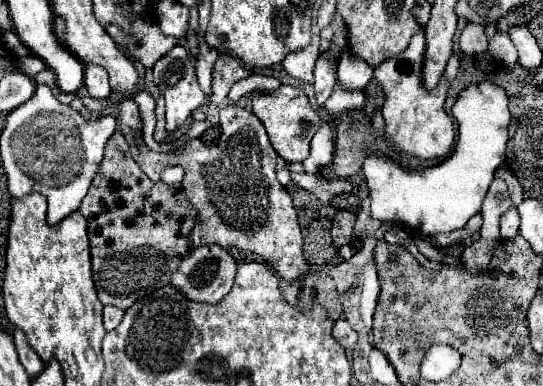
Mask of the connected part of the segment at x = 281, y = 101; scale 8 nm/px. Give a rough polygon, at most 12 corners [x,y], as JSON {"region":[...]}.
{"region":[[301,87],[253,93],[277,155],[307,159],[319,113]]}

